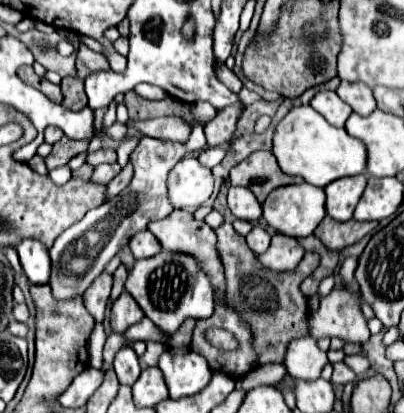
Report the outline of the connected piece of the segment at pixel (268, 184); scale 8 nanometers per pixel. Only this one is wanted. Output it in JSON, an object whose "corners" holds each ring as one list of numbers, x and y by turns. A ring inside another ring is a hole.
{"corners":[[256,151,250,157,246,157,242,163,238,163,230,171,230,183,248,187,260,203,268,197,268,193,276,187,282,185,292,185,292,183,302,183,304,179,286,175,280,167,272,151]]}

